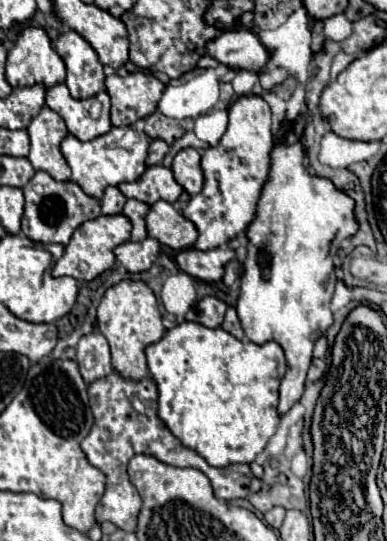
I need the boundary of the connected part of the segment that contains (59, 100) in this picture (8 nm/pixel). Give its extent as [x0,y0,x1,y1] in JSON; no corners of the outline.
[45,84,111,142]

